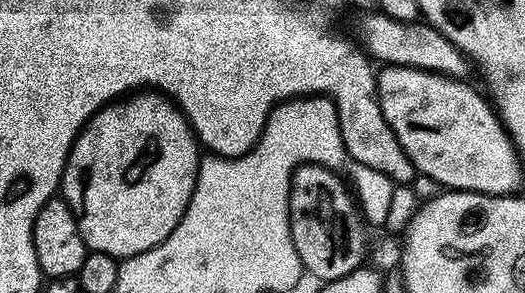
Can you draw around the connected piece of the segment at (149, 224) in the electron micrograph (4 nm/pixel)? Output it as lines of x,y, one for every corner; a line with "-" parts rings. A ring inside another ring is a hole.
142,90
137,94
127,95
123,99
115,100
113,104
106,105
106,107
100,109
82,127
82,133
74,140
72,150
68,154
68,162
64,166
64,174
62,175
62,183
60,185
60,196
72,210
76,222
80,226
80,234
84,238
84,242
89,251
99,252
100,254
110,255
115,258
144,254
148,250
155,248
160,242
164,242
168,238
168,234
172,234
172,230
176,230
180,218
184,218
184,214
188,210
190,199
194,193
194,187
198,181
199,163
200,145
194,135
193,128
191,128
185,116
182,115
177,104
171,102
167,97
159,94
157,91

